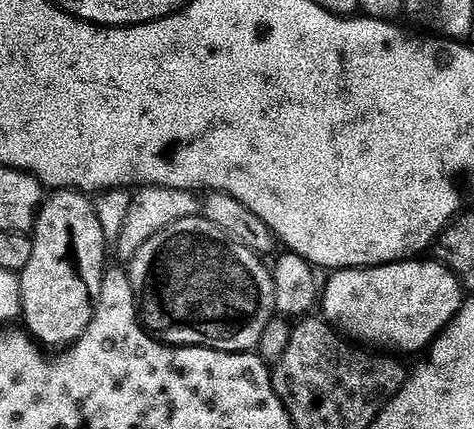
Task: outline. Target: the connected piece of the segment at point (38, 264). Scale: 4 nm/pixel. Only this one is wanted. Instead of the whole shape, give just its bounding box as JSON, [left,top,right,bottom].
[19,189,107,347]

